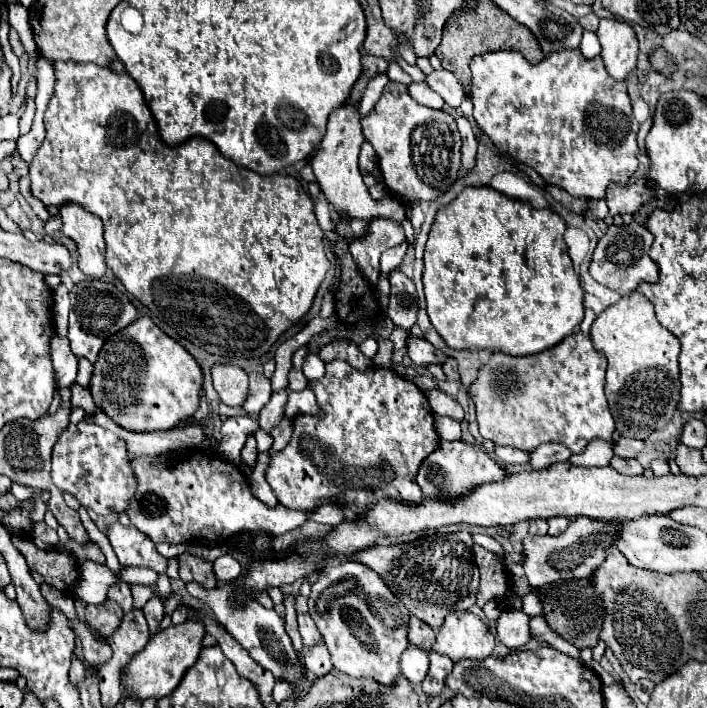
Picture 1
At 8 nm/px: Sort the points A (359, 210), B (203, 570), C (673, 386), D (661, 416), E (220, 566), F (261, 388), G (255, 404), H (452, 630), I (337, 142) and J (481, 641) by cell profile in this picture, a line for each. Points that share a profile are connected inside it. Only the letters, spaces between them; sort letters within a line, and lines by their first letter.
A I
B
C D
E
F G
H J

